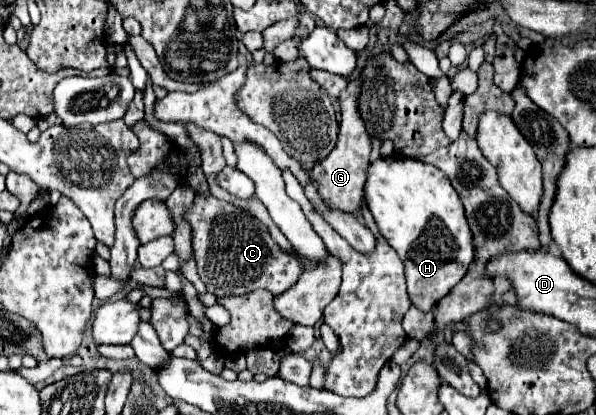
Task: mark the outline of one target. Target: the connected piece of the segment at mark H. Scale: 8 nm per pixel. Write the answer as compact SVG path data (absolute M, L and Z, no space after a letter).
M379 158L367 170L365 202L379 232L405 264L411 302L419 310L431 310L465 276L473 262L473 236L449 178L419 158Z

